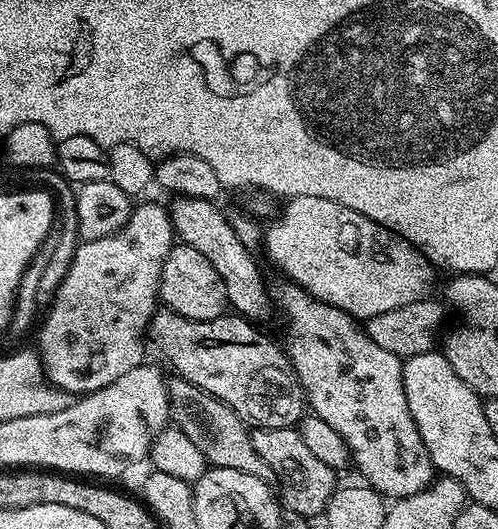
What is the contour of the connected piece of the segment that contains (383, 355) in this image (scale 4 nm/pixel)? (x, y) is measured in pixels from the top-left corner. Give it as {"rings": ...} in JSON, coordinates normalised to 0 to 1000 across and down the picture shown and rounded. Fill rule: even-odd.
{"rings":[[[564,529],[548,535],[546,571],[574,607],[574,647],[570,660],[586,696],[598,705],[610,760],[637,790],[671,809],[691,832],[703,856],[709,887],[727,894],[725,909],[755,932],[783,945],[817,941],[861,919],[876,902],[859,847],[843,832],[835,794],[819,771],[819,749],[811,749],[807,724],[809,679],[795,675],[735,631],[735,618],[721,603],[691,592],[667,575],[635,567],[610,544],[590,533]]]}

